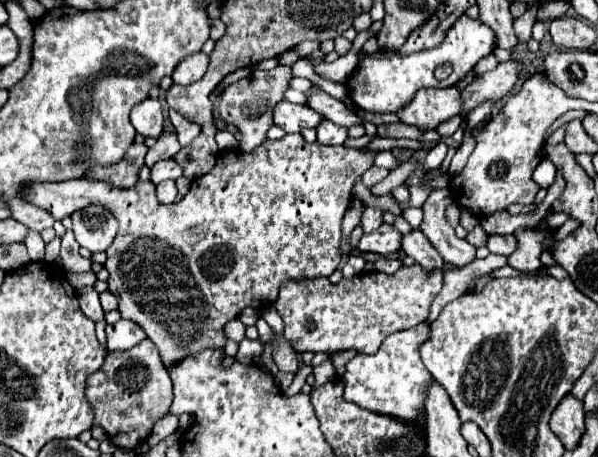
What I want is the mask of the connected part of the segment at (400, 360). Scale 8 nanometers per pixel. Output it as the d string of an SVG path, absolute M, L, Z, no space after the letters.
M423 321L413 329L391 333L375 355L353 357L345 365L345 373L341 377L341 381L345 383L343 399L363 409L369 409L381 415L391 415L393 419L399 419L403 423L421 425L425 431L423 399L427 395L429 383L433 381L433 375L423 367L423 361L419 355L419 343L423 343L427 335L429 335L429 323Z

